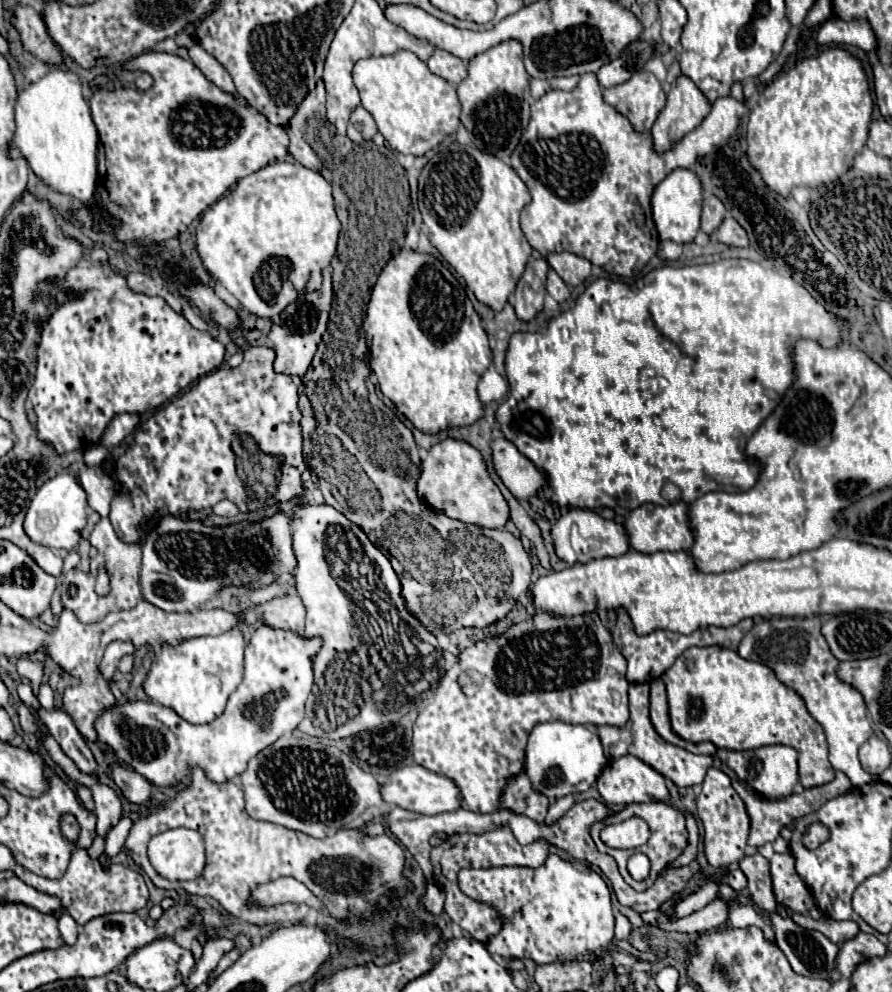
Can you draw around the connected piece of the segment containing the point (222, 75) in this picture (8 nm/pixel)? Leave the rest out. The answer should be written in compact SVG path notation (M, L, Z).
M192 44L188 48L188 56L190 60L196 64L196 68L200 68L200 72L216 86L220 86L220 90L228 92L228 94L236 94L236 88L234 88L234 82L230 78L230 74L224 70L224 66L214 58L210 56L200 44Z

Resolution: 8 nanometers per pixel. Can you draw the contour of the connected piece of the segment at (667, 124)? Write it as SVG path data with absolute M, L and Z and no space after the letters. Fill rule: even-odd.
M678 76L666 94L666 106L652 126L652 144L658 154L670 150L692 132L710 112L710 102L686 76Z

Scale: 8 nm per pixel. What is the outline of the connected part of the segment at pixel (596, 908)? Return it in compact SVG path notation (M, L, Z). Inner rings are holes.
M550 854L538 868L500 866L458 872L460 890L494 906L506 920L506 928L488 940L490 954L502 958L532 958L536 964L556 960L590 960L590 954L600 956L614 938L614 914L610 892L598 872L584 862L566 862L558 854Z

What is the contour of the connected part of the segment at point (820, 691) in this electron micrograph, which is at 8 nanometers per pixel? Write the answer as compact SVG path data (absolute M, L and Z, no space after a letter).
M770 618L758 622L740 642L738 654L746 660L762 662L770 666L778 680L794 688L806 702L808 712L820 722L826 732L830 764L834 770L844 772L854 786L872 782L872 776L862 770L858 762L858 748L872 736L870 720L862 694L842 682L836 674L840 660L828 650L828 644L820 632L820 618Z

